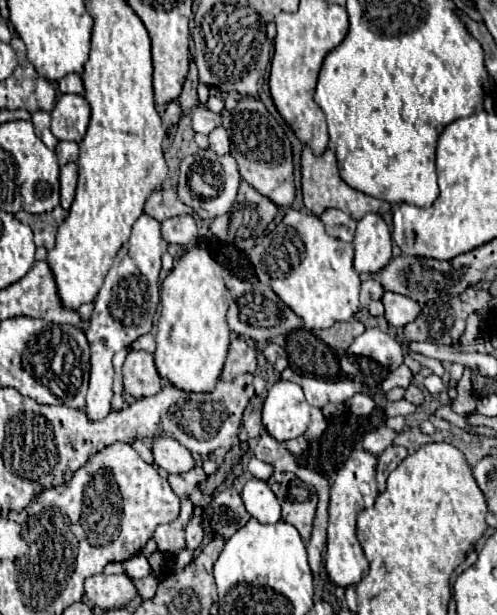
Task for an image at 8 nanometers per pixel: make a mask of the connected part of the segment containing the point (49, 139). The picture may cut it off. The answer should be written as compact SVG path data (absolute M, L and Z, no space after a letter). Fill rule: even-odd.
M33 111L33 113L31 113L31 121L33 121L33 127L35 127L37 137L39 137L39 139L49 147L49 149L55 149L57 139L55 139L53 133L49 131L51 115L49 115L47 111Z

